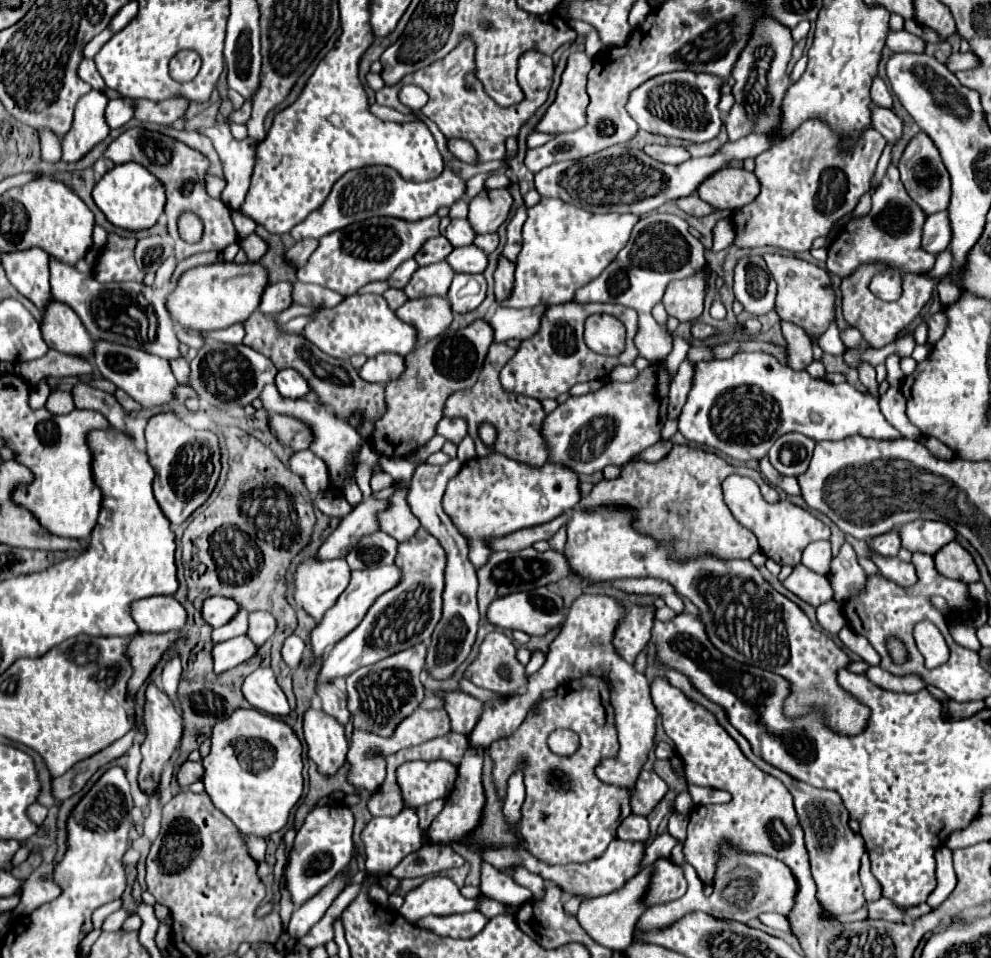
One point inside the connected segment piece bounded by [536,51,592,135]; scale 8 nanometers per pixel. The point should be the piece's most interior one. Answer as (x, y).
(568, 112)

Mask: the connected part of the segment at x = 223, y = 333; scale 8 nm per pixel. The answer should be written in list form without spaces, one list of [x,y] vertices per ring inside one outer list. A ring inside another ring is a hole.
[[[232,325],[228,329],[220,329],[220,331],[204,331],[200,333],[204,339],[214,339],[214,341],[222,341],[222,343],[230,343],[230,345],[240,345],[244,331],[242,325]]]

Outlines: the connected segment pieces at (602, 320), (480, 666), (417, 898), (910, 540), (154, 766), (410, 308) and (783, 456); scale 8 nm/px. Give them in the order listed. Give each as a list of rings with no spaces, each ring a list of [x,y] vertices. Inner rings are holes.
[[[590,315],[584,325],[586,345],[600,355],[620,355],[624,351],[624,325],[612,315]]]
[[[496,631],[480,645],[480,655],[468,667],[466,677],[478,687],[502,693],[512,693],[526,685],[524,667],[516,659],[516,647],[504,633]],[[500,665],[506,665],[506,677],[500,677]]]
[[[430,877],[418,889],[410,891],[404,905],[398,909],[400,915],[418,923],[428,915],[454,915],[478,909],[478,899],[462,897],[460,889],[448,877]]]
[[[912,521],[898,529],[902,537],[902,547],[908,551],[922,551],[934,555],[944,545],[956,539],[956,531],[942,521]]]
[[[148,685],[148,689],[146,689],[144,725],[146,725],[146,739],[142,743],[142,765],[140,765],[138,785],[146,795],[156,795],[162,769],[168,763],[170,755],[174,753],[174,749],[182,737],[182,717],[176,711],[174,703],[168,699],[168,695],[164,691],[160,691],[156,685]]]
[[[430,295],[422,299],[408,299],[396,315],[418,329],[418,339],[434,339],[442,335],[452,323],[452,309],[448,299]]]
[[[786,433],[774,441],[768,457],[774,469],[778,469],[782,475],[798,477],[802,471],[806,471],[814,445],[816,443],[802,433]]]

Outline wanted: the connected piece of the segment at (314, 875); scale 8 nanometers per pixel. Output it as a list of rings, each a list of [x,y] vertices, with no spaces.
[[[334,801],[316,807],[296,833],[294,847],[290,851],[290,865],[286,869],[286,883],[296,907],[314,897],[324,885],[328,885],[352,859],[352,829],[354,815],[348,807],[336,805]]]

